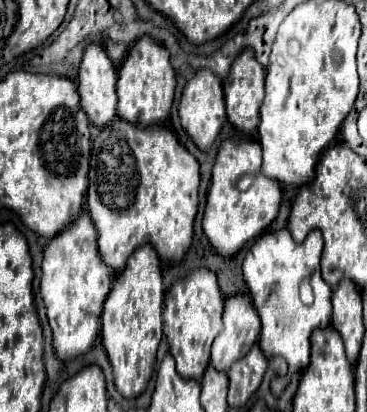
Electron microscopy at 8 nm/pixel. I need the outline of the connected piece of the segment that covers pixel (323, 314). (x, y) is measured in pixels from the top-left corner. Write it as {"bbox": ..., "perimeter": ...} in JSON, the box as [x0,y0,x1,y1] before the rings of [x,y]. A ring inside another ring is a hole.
{"bbox":[242,229,332,375],"perimeter":[[[288,229],[264,233],[252,249],[246,253],[242,271],[248,285],[250,297],[256,305],[256,311],[262,319],[260,349],[266,351],[266,357],[282,357],[288,363],[290,375],[304,369],[310,361],[310,333],[316,327],[326,327],[332,315],[330,285],[320,277],[320,253],[322,253],[322,233],[312,231],[302,243],[296,243]],[[310,277],[314,303],[302,305],[298,297],[298,287],[302,279]]]}

